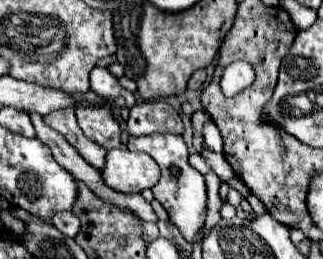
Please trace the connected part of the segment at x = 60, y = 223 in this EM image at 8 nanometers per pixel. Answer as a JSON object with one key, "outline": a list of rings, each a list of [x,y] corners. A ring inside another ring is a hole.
{"outline":[[[58,212],[58,214],[54,214],[52,224],[54,224],[62,234],[66,234],[66,236],[70,236],[70,238],[74,238],[74,236],[80,232],[80,220],[78,220],[74,214],[70,214],[70,212]]]}

